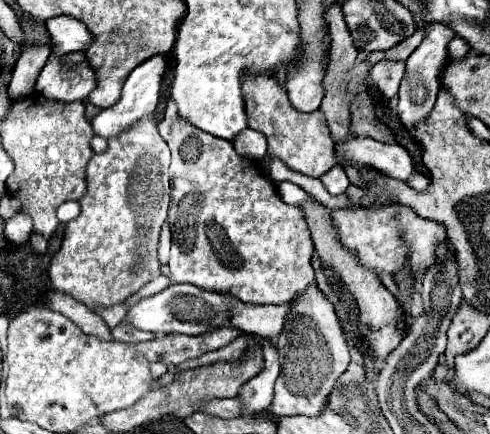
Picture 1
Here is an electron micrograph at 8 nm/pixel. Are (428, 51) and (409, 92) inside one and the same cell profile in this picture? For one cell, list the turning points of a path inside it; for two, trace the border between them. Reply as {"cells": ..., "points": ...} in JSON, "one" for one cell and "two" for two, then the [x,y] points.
{"cells":"one","points":[[413,66]]}

